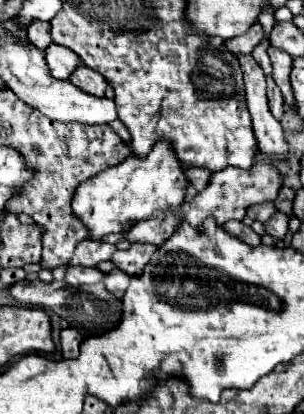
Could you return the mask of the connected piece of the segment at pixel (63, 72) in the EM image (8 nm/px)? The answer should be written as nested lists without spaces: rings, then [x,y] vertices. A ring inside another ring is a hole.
[[[52,43],[44,53],[46,53],[50,73],[56,79],[68,79],[72,75],[72,71],[82,63],[74,51],[70,51],[68,47],[56,45],[56,43]]]

